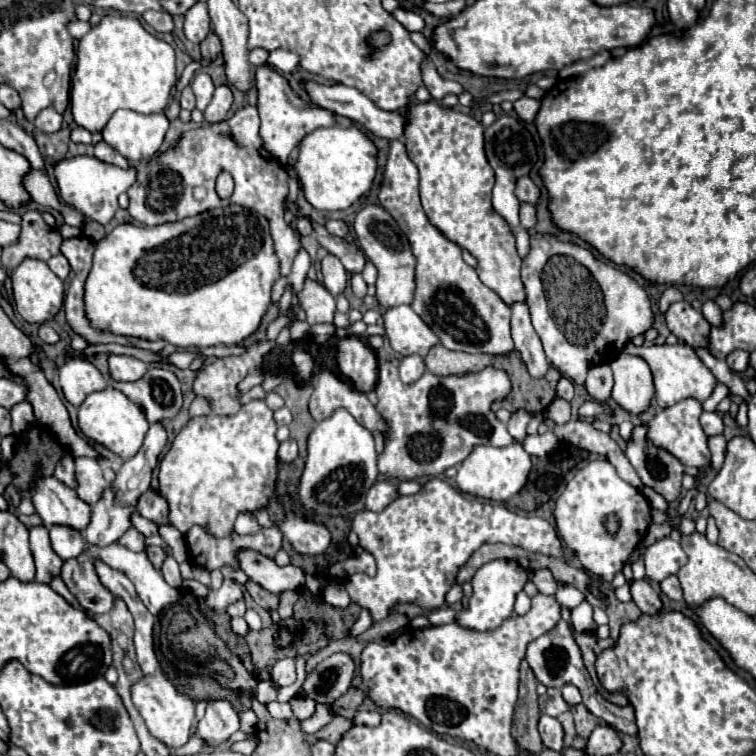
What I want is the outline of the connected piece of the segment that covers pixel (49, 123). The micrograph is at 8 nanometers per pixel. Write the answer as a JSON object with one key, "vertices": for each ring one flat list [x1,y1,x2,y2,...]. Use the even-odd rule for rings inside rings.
{"vertices":[[49,106,49,108,45,108,45,110,41,110,41,112,37,114,37,118,35,118,35,128,51,134,51,132,57,132,57,130,61,128,61,122,63,122,63,116,61,116,55,108]]}

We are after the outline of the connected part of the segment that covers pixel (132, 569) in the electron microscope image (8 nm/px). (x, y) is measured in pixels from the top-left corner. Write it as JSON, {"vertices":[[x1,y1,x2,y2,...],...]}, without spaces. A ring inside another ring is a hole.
{"vertices":[[111,544,107,548,89,548,91,558,101,558,109,566,127,574,127,578,135,584,135,590,141,602,147,606,151,614,159,614,161,608,175,604,179,600,179,590,171,588,159,570,147,558,147,552,133,552,121,544]]}

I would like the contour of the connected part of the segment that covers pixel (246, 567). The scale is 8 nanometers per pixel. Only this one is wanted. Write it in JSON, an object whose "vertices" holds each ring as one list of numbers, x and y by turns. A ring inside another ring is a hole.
{"vertices":[[241,548,237,552,239,568,249,576,249,580,261,584,265,590,279,594,283,590,295,590,305,582,305,574,301,568,287,564,279,566,271,556,263,556,261,552]]}

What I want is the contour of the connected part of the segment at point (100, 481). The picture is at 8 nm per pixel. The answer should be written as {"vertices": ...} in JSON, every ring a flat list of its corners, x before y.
{"vertices":[[75,458,75,478,77,478,77,496,89,506,97,504,107,490,107,482,103,478,101,464,95,458]]}

